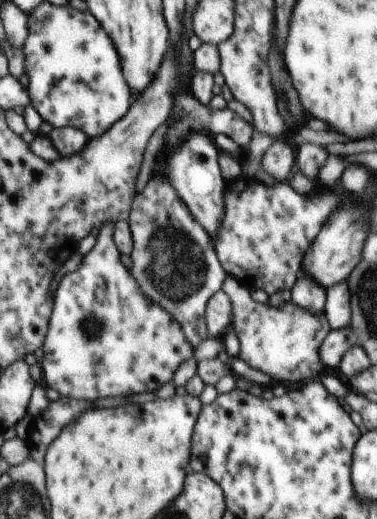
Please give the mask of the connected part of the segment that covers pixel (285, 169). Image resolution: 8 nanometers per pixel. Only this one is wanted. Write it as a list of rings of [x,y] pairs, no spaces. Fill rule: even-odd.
[[[278,140],[266,149],[258,165],[277,181],[288,181],[295,161],[294,149],[288,141]]]

